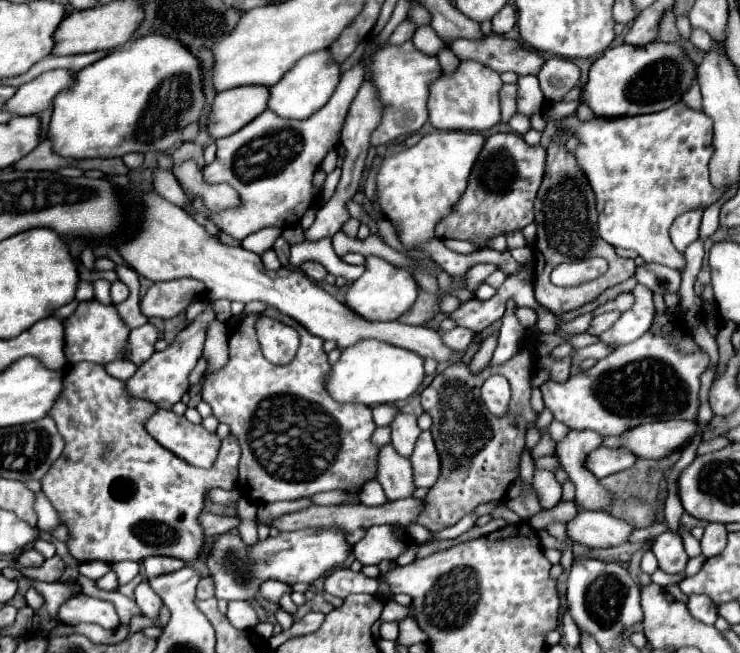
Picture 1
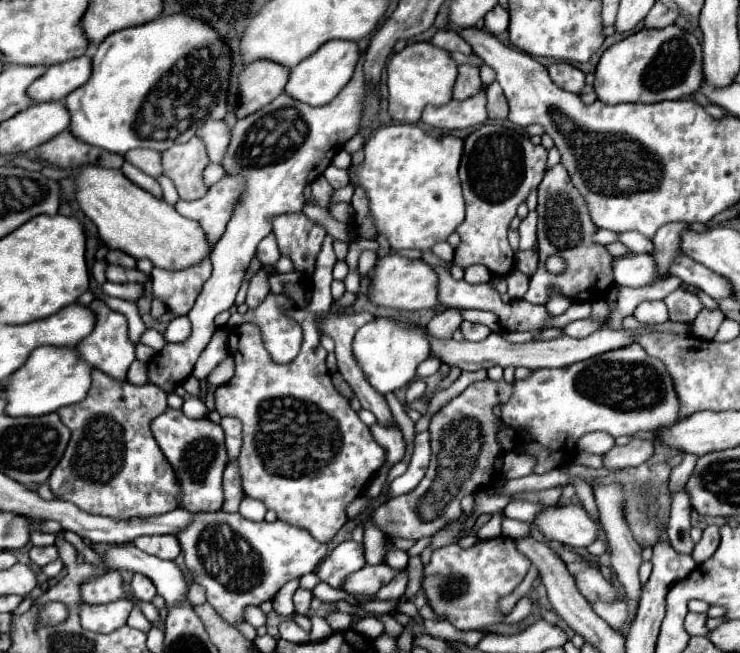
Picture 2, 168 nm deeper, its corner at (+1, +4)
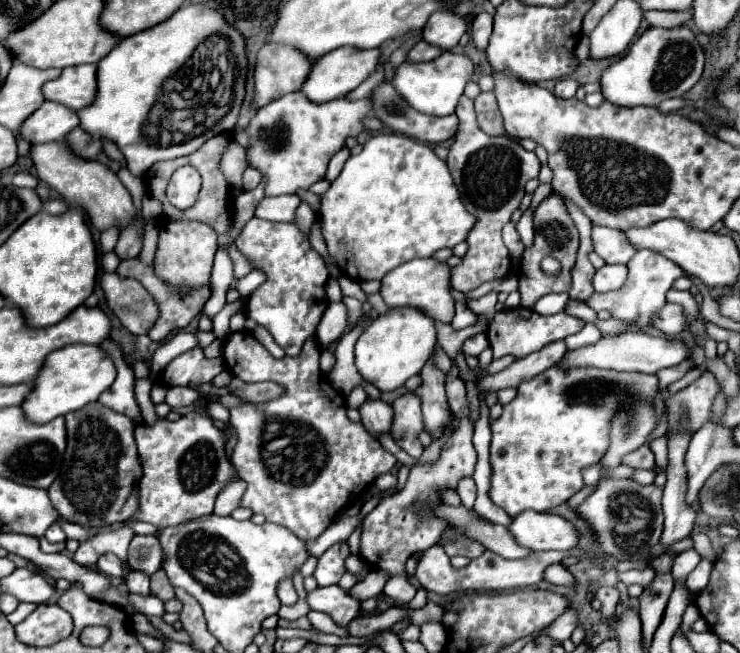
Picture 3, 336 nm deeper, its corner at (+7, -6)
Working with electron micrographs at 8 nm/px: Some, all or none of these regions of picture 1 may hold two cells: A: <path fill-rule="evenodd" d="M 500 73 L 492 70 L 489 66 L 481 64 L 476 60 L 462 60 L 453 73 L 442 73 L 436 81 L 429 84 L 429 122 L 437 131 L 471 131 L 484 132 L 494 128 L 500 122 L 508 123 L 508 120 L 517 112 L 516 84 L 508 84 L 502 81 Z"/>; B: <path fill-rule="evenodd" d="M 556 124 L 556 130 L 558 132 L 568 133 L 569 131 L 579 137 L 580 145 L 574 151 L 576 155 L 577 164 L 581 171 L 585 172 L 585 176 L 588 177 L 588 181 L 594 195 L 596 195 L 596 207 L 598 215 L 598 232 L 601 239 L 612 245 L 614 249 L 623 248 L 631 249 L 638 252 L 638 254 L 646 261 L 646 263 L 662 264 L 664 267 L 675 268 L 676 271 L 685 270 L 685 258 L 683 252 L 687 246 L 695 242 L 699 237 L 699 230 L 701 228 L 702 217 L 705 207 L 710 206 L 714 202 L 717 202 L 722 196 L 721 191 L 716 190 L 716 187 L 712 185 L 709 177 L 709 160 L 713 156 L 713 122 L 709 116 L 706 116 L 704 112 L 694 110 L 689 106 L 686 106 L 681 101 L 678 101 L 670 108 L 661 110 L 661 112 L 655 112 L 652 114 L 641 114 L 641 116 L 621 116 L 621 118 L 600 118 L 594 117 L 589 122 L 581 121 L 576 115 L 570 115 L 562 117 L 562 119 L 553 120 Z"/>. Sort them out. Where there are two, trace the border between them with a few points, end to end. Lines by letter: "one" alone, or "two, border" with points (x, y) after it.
A: two, border (504, 83), (498, 92), (501, 121)
B: two, border (704, 207), (699, 205), (682, 212), (673, 221), (668, 230), (671, 243), (682, 253)

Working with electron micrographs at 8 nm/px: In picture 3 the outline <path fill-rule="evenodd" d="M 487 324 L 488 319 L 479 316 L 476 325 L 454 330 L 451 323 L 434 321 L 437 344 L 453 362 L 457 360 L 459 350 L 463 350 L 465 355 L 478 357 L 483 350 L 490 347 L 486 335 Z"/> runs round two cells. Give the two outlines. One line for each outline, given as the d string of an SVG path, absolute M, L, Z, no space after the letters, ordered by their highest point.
M479 316L476 325L468 328L454 330L451 323L443 323L434 321L436 328L437 344L443 348L442 350L447 354L453 362L457 360L459 350L462 350L463 343L467 338L478 333L486 333L488 319L484 316Z
M478 333L465 340L465 343L463 343L462 346L462 353L478 357L478 355L481 354L483 350L486 350L487 347L490 347L490 344L486 333Z

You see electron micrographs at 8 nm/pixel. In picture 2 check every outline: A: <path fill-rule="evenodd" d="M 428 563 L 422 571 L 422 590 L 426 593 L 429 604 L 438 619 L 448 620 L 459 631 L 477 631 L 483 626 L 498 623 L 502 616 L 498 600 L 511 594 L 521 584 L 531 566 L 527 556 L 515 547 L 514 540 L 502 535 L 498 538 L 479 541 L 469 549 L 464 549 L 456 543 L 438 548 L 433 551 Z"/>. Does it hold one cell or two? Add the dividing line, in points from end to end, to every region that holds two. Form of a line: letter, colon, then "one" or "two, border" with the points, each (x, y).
A: one

